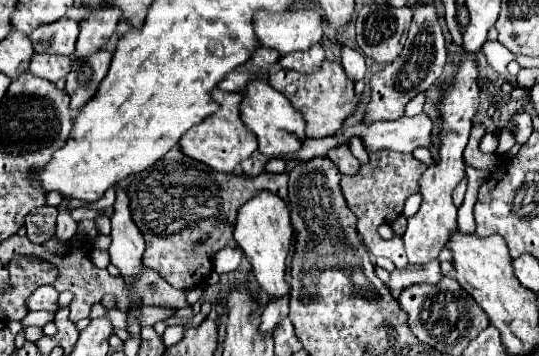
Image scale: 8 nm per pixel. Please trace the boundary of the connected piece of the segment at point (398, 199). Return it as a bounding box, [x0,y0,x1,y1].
[342,150,426,268]

